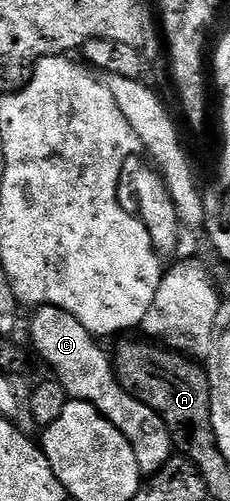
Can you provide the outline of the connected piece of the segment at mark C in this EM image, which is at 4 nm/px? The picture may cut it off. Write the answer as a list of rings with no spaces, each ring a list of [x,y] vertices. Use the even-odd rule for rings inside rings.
[[[42,309],[33,318],[33,342],[41,353],[41,358],[54,370],[56,381],[60,382],[70,399],[77,399],[91,404],[107,420],[127,436],[139,460],[142,475],[157,474],[174,457],[173,436],[165,422],[150,406],[143,404],[135,396],[123,389],[117,380],[114,363],[105,355],[100,341],[93,337],[75,316],[62,310]]]

